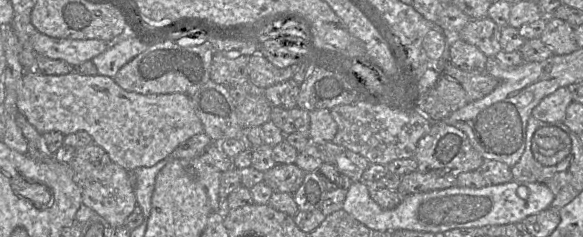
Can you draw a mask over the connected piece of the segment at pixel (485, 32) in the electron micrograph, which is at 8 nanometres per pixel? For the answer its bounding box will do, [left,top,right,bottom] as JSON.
[452,17,501,60]

